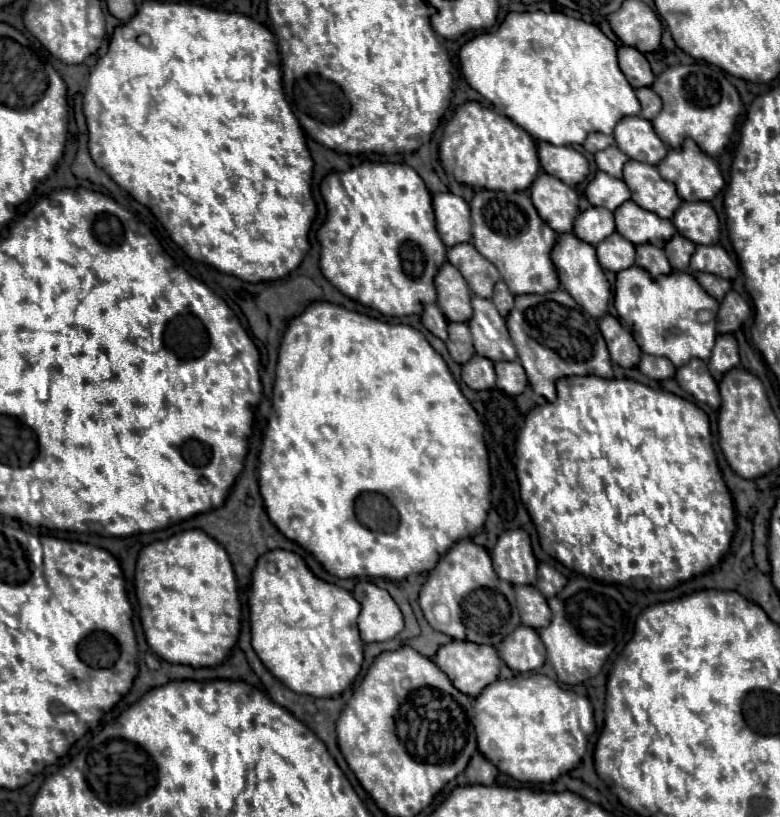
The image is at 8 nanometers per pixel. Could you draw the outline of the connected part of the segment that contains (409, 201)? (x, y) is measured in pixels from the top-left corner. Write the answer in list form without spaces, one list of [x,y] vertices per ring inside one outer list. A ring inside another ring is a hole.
[[[364,161],[348,171],[332,171],[328,173],[322,183],[320,183],[320,195],[326,203],[326,219],[322,223],[322,227],[316,231],[316,239],[320,243],[320,269],[324,273],[324,277],[336,287],[340,289],[344,295],[348,295],[350,299],[372,307],[388,317],[404,317],[404,315],[412,315],[412,313],[422,313],[426,303],[434,303],[436,301],[436,291],[434,291],[434,275],[438,273],[440,265],[446,261],[446,245],[440,241],[440,235],[436,233],[436,221],[434,221],[434,209],[432,209],[432,195],[426,189],[424,181],[420,179],[420,175],[404,165],[404,163],[370,163]]]

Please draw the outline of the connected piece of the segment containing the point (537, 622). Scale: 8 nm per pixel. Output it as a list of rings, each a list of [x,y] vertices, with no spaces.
[[[516,585],[516,601],[520,609],[522,625],[528,625],[532,629],[540,629],[550,623],[552,611],[546,603],[546,597],[532,585]]]

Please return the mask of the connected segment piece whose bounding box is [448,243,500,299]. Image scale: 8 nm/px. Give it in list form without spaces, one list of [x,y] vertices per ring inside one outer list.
[[[460,243],[448,249],[448,261],[462,273],[468,287],[480,297],[492,297],[494,283],[500,279],[498,269],[484,259],[472,243]]]

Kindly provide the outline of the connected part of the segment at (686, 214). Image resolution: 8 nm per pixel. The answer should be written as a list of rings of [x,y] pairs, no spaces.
[[[682,201],[680,209],[672,217],[672,223],[682,237],[688,237],[696,245],[718,243],[718,215],[708,201]]]

